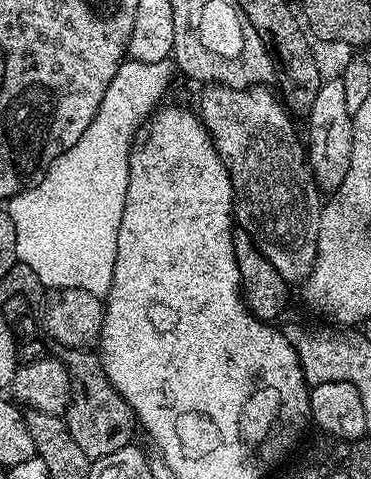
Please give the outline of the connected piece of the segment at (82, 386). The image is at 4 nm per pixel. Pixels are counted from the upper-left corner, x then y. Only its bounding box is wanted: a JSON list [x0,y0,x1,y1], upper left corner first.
[60,347,136,461]

